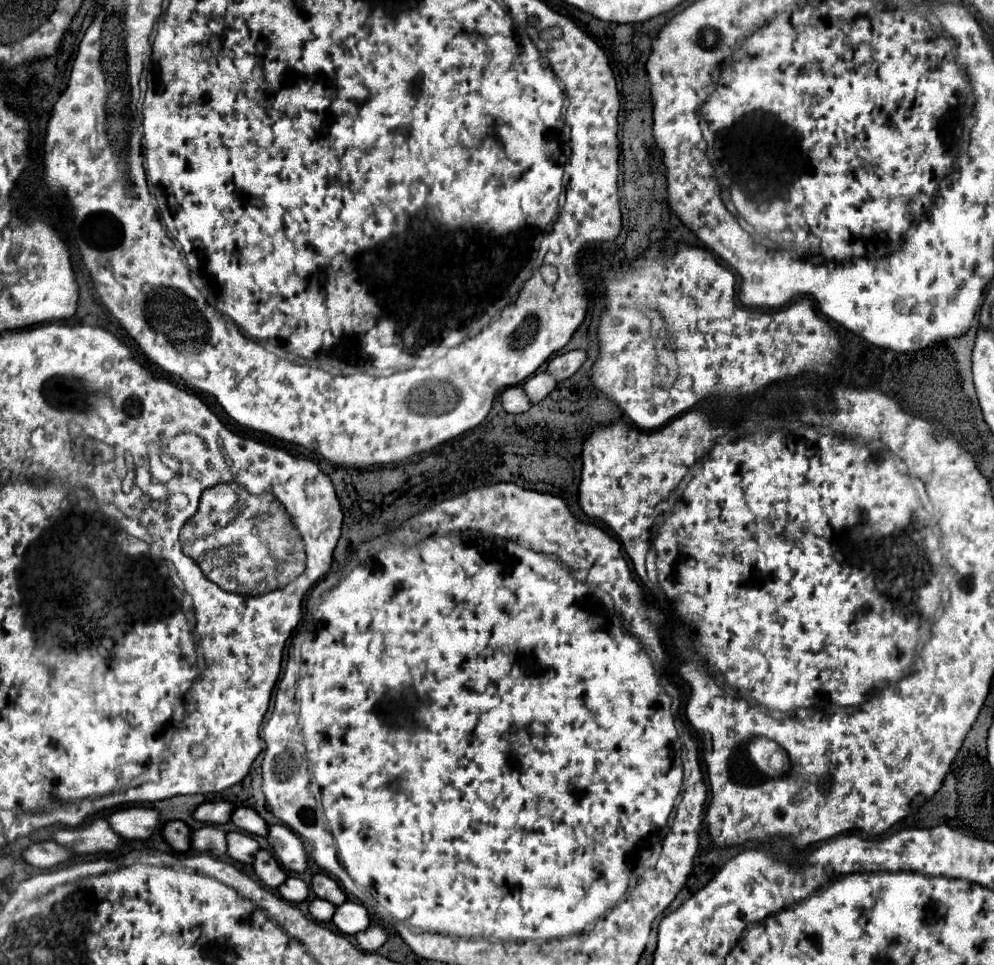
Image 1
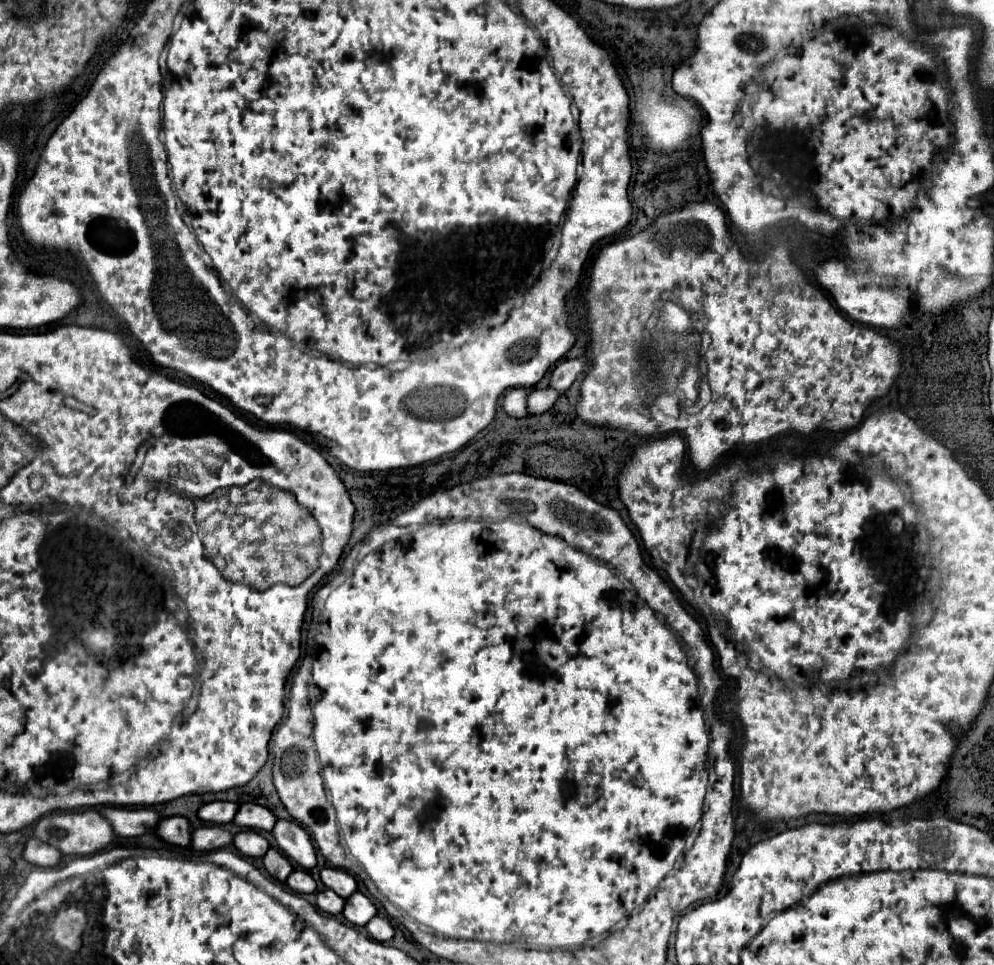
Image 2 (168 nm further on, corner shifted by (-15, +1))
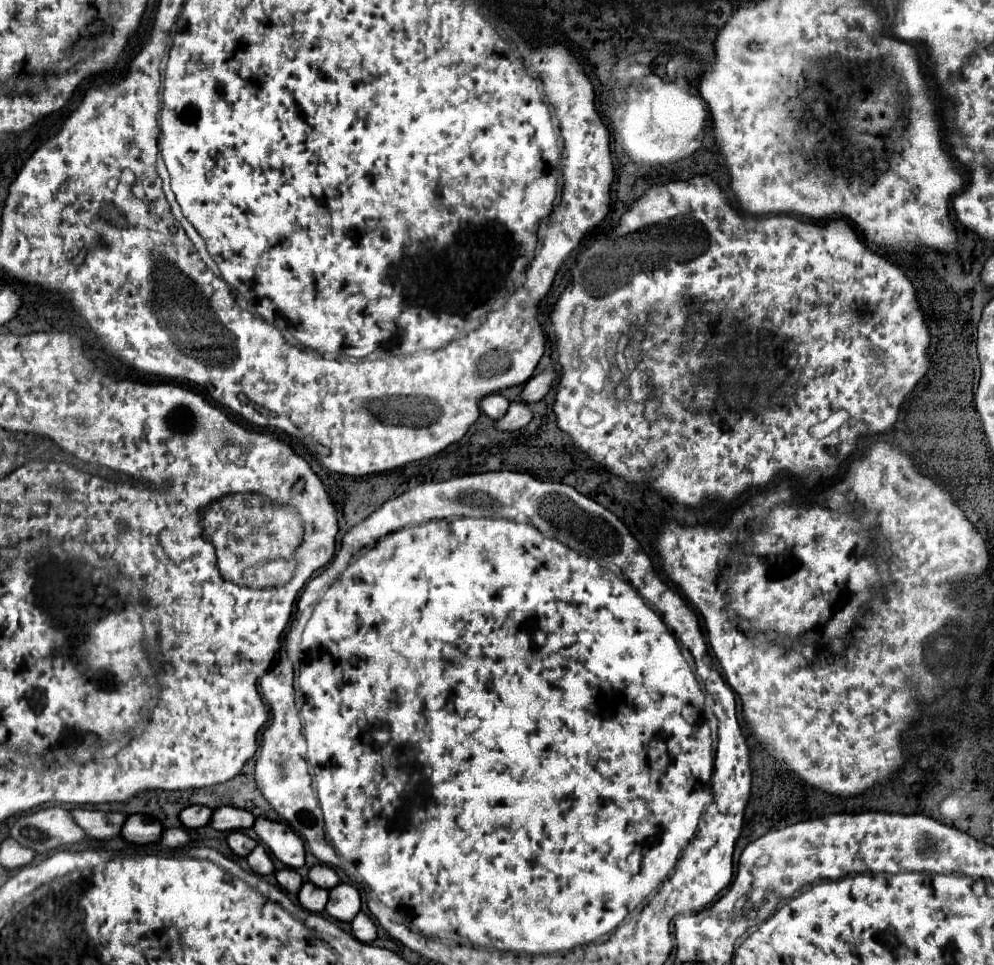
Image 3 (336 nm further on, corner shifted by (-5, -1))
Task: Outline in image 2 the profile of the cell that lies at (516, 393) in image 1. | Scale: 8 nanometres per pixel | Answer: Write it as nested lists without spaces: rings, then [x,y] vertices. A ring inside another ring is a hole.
[[[523,388],[509,390],[509,392],[503,396],[501,408],[503,408],[509,416],[513,416],[513,418],[525,418],[525,416],[527,416],[527,392],[525,392]]]

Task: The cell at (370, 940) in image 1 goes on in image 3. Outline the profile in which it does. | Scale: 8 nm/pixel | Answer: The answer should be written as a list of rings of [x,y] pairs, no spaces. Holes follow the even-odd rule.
[[[359,912],[359,914],[355,916],[355,920],[351,922],[351,928],[353,928],[353,934],[355,934],[361,942],[373,942],[373,940],[377,938],[377,926],[375,926],[373,920],[371,920],[367,914],[363,914],[363,912]]]

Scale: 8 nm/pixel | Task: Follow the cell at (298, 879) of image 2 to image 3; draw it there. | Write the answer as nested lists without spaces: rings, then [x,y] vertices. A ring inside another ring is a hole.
[[[283,868],[283,870],[275,872],[275,878],[277,878],[279,886],[281,886],[285,892],[289,892],[289,894],[297,894],[297,892],[301,890],[301,886],[303,886],[301,876],[299,876],[295,870],[291,870],[291,868]]]

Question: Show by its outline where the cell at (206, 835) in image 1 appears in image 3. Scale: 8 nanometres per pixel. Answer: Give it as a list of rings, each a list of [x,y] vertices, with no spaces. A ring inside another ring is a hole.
[[[169,828],[163,832],[163,838],[161,838],[161,844],[169,846],[169,848],[181,848],[189,842],[191,842],[191,836],[183,828]]]

